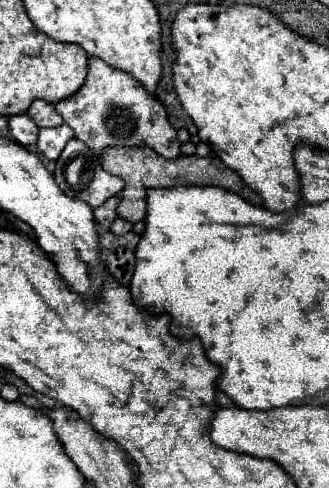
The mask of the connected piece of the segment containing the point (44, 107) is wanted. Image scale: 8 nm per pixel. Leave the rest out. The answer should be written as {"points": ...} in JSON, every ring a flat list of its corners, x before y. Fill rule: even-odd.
{"points":[[33,100,33,104,29,106,27,110,27,116,39,126,39,128,45,128,45,126,61,126,63,124,63,118,55,112,53,104,45,102,45,100]]}

